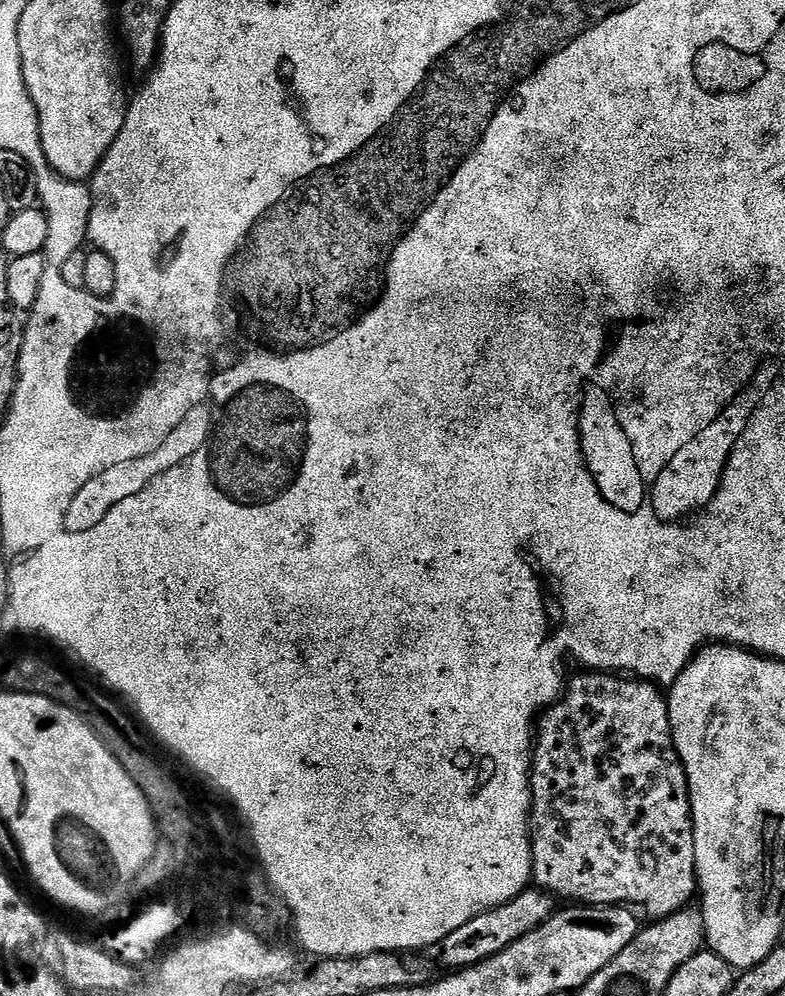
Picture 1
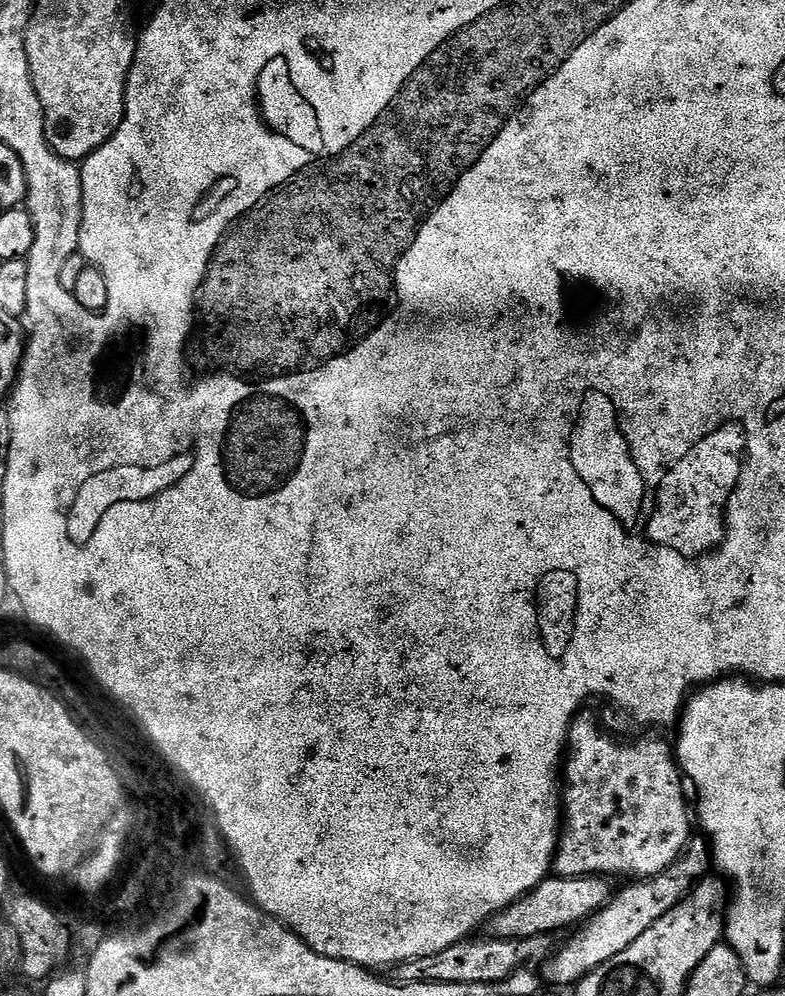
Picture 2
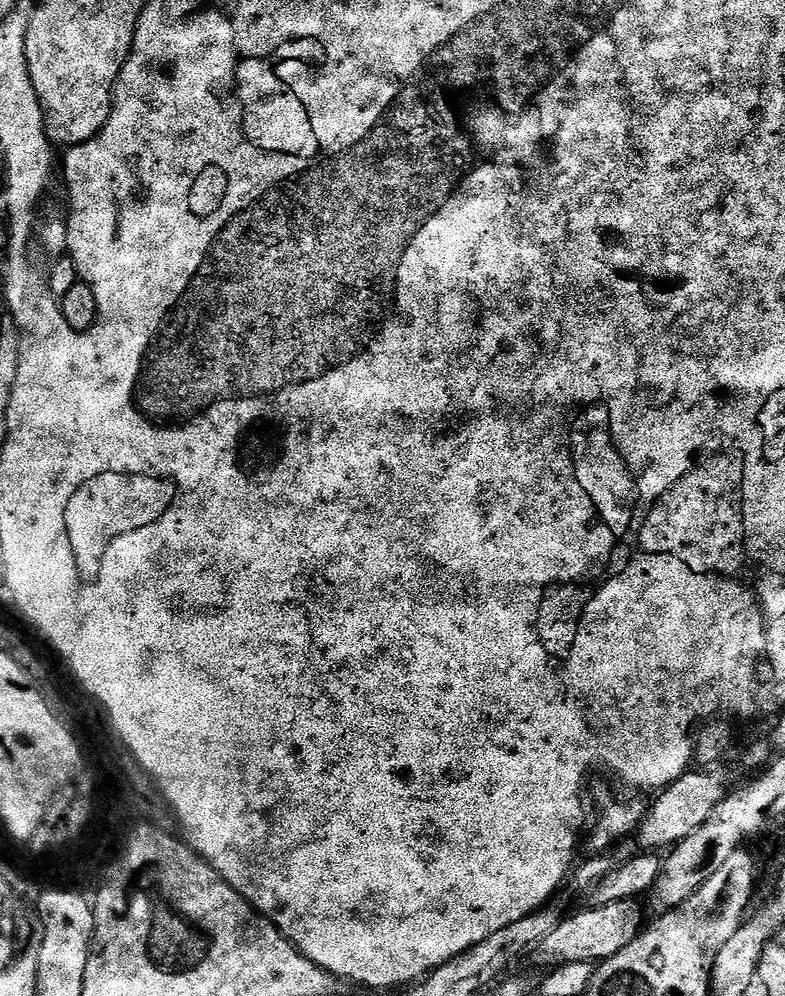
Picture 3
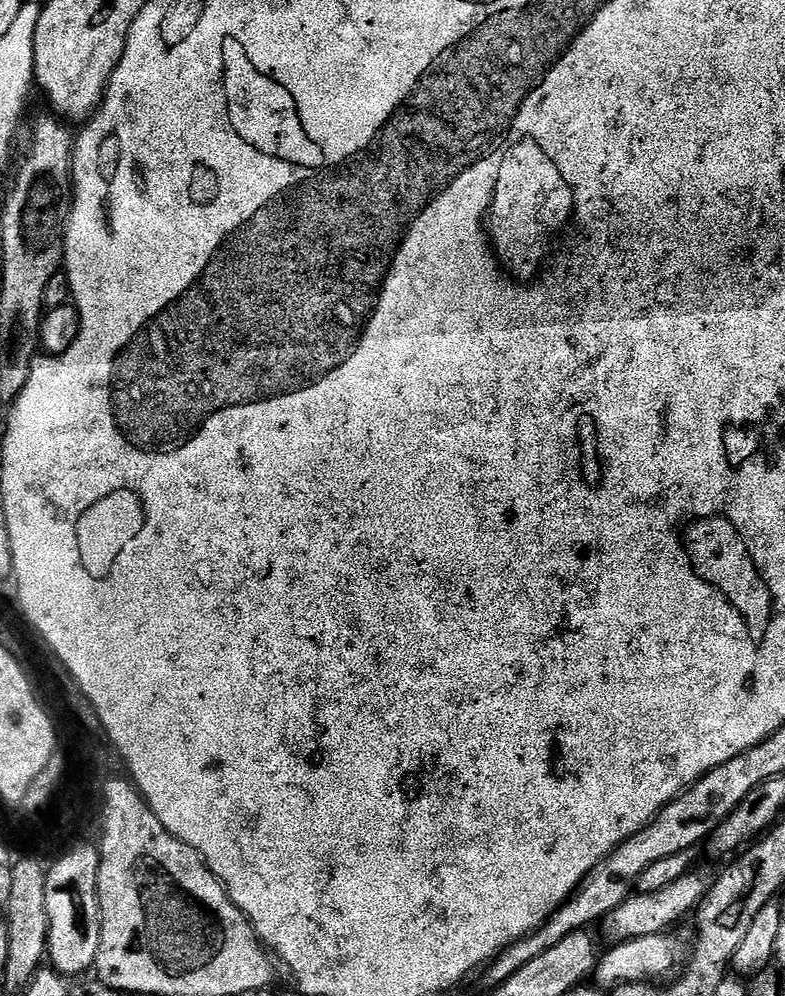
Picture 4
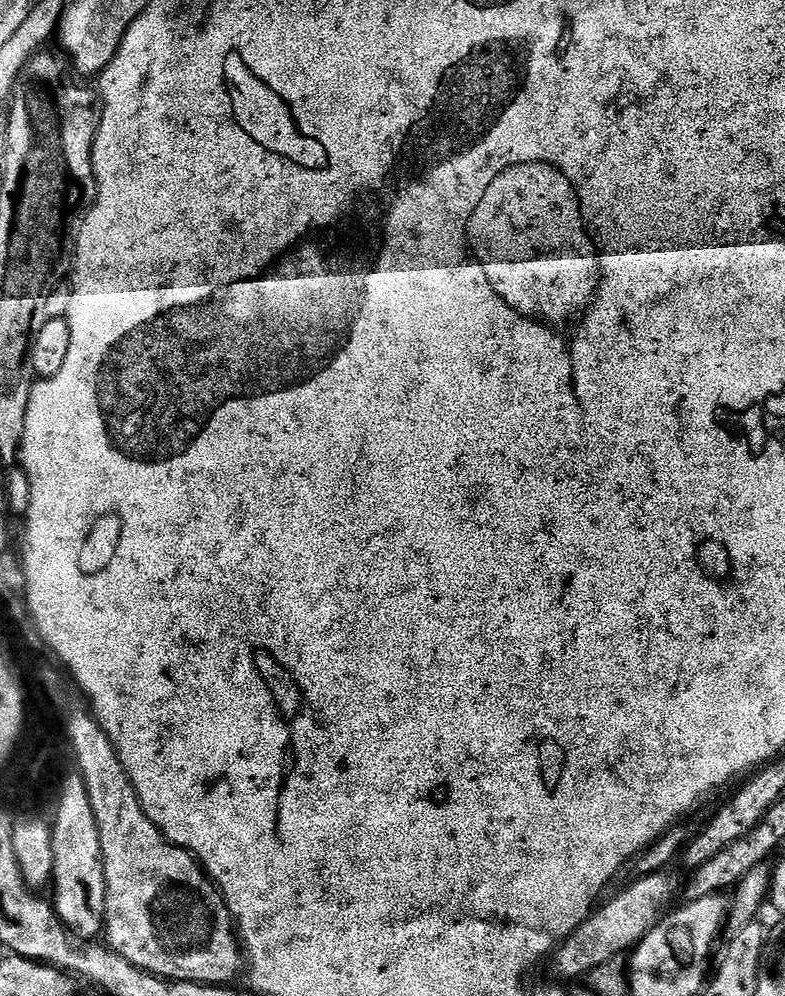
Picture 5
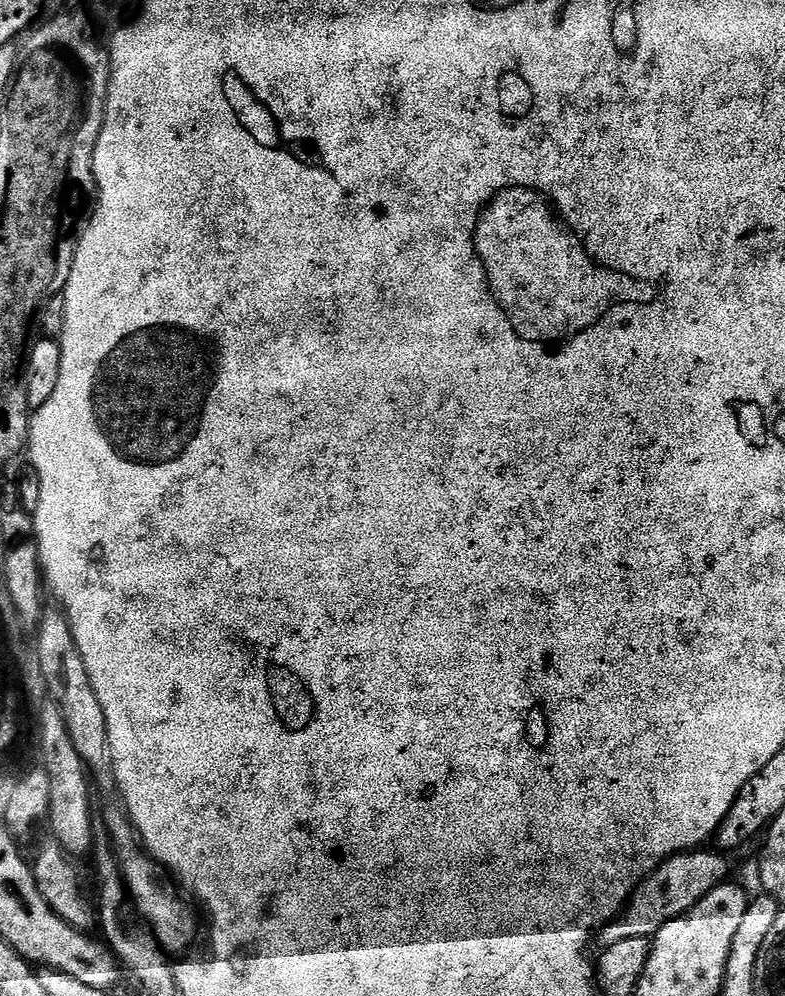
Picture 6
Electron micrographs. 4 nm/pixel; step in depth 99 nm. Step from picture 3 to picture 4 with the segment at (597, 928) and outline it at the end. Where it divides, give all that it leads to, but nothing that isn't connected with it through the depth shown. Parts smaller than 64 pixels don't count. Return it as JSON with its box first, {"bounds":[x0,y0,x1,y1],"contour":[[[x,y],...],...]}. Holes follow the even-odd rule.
{"bounds":[602,868,718,944],"contour":[[[700,868],[682,874],[675,882],[670,882],[670,886],[662,886],[662,890],[650,890],[649,892],[633,891],[618,906],[605,916],[602,921],[604,927],[604,936],[612,944],[625,944],[628,940],[634,938],[650,938],[651,936],[665,935],[675,926],[679,920],[684,920],[693,915],[696,909],[700,907],[708,891],[716,884],[718,875],[717,869]]]}

